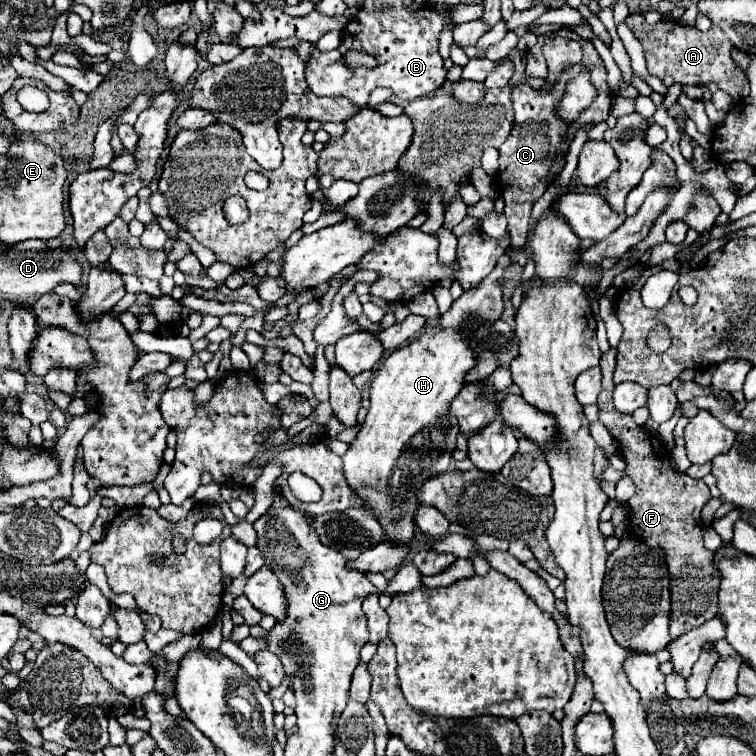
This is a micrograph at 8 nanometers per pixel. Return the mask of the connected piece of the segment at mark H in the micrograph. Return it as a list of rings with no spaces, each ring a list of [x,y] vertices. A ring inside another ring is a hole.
[[[421,293],[407,307],[427,319],[425,333],[409,345],[395,349],[375,369],[371,383],[371,407],[367,411],[361,433],[351,441],[343,457],[345,479],[371,507],[375,517],[385,525],[385,537],[411,543],[413,517],[417,511],[415,489],[429,475],[449,469],[459,423],[451,415],[449,405],[465,385],[465,375],[475,367],[477,357],[469,347],[471,331],[479,325],[469,319],[463,325],[445,329],[433,295]],[[399,519],[399,521],[391,521]]]

